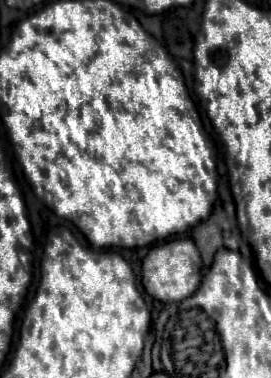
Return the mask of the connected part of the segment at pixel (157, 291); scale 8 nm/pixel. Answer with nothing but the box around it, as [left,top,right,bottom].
[141,238,201,302]

